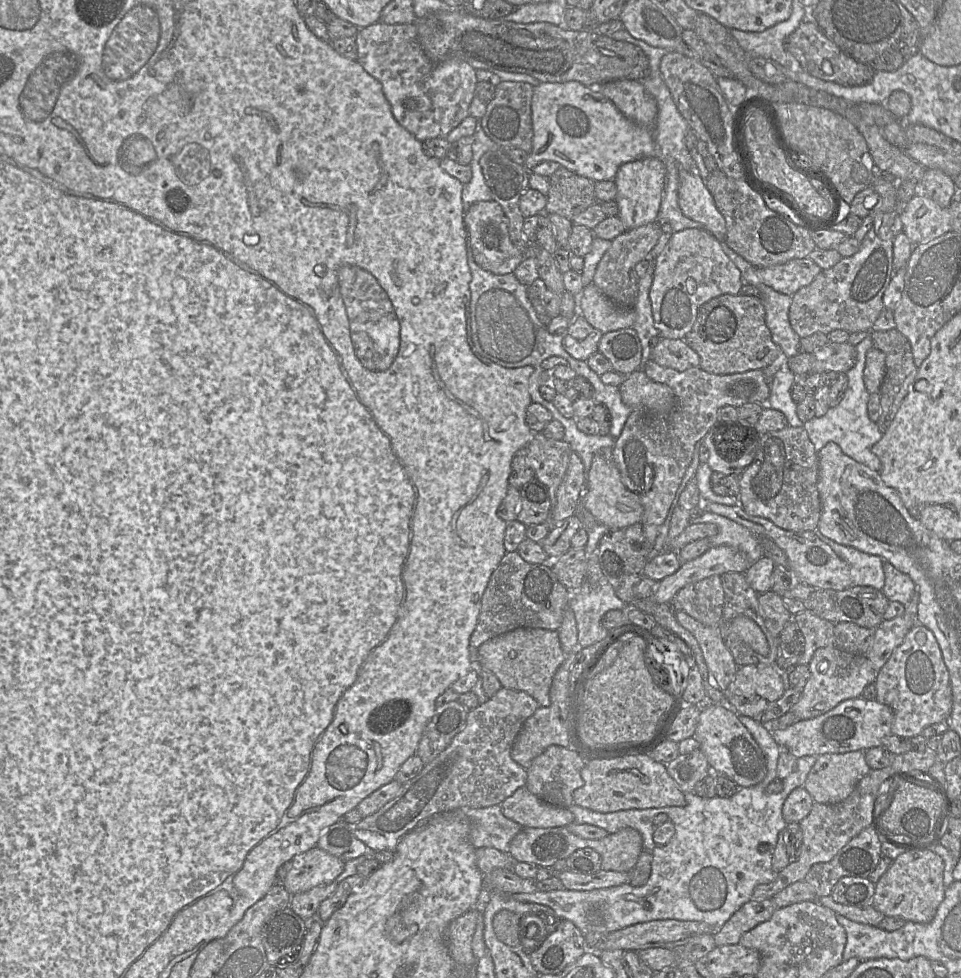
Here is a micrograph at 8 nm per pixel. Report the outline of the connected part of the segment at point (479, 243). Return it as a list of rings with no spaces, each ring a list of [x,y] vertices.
[[[492,200],[473,203],[464,213],[463,220],[476,264],[496,275],[513,273],[525,257],[510,240],[508,219],[501,206]]]

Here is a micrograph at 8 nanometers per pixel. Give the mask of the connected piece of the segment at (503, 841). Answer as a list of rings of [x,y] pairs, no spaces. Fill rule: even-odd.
[[[493,805],[489,807],[483,807],[483,808],[459,808],[449,812],[462,813],[469,819],[470,841],[476,849],[483,848],[483,847],[492,847],[501,852],[508,853],[510,842],[513,839],[513,837],[516,836],[523,828],[531,828],[531,827],[523,827],[517,822],[514,822],[513,820],[506,818],[502,813],[501,805]]]

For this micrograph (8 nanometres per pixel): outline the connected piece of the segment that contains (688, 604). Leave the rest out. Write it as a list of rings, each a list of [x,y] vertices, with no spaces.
[[[710,576],[684,586],[676,593],[670,605],[705,626],[719,626],[724,605],[720,576]]]

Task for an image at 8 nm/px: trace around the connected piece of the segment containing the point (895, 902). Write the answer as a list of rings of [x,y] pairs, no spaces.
[[[932,849],[901,853],[875,884],[872,906],[884,916],[899,917],[906,922],[929,923],[945,897],[944,862]]]

